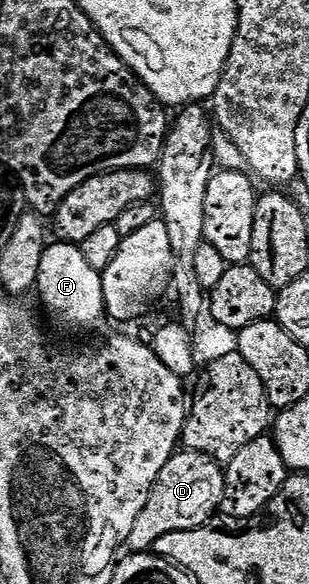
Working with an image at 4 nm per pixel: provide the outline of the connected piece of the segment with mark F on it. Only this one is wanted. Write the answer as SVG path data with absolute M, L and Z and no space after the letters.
M61 239L47 244L40 260L36 293L42 296L42 305L58 321L75 325L78 329L94 329L106 317L102 275L84 259L84 251L77 244Z

